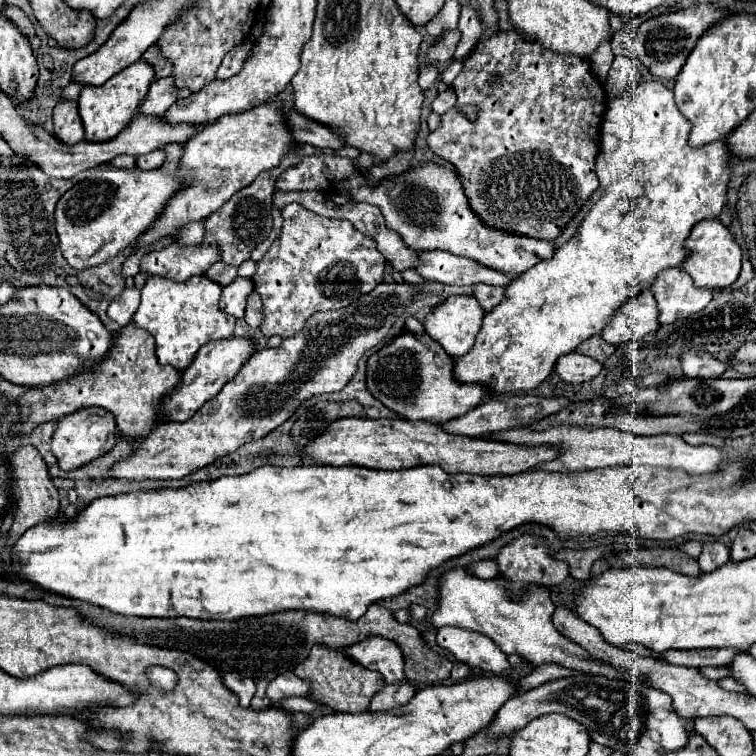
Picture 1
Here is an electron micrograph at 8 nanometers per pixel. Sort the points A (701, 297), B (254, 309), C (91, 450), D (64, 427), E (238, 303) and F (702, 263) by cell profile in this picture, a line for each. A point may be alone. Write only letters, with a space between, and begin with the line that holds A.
A
B
C D
E
F

